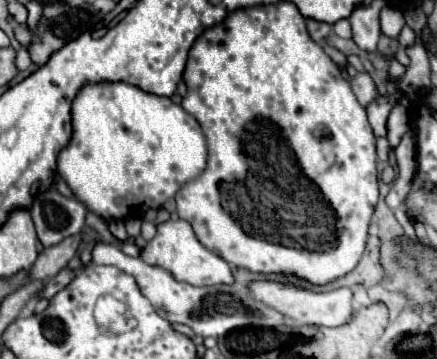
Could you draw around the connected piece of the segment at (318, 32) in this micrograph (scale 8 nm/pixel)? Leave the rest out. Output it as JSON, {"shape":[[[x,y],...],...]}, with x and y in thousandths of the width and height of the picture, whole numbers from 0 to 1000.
{"shape":[[[705,56],[700,78],[705,78],[705,95],[709,95],[709,106],[719,117],[737,117],[755,95],[755,84],[760,84],[755,67],[741,67],[741,61],[728,61],[728,56]]]}

